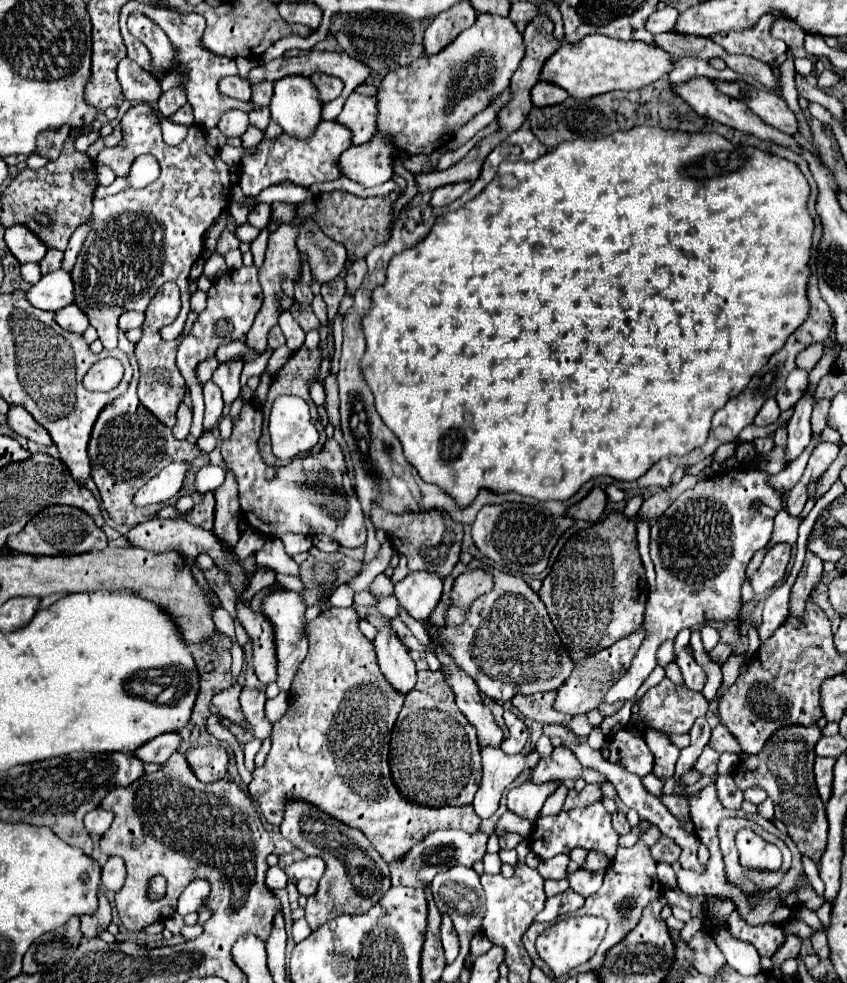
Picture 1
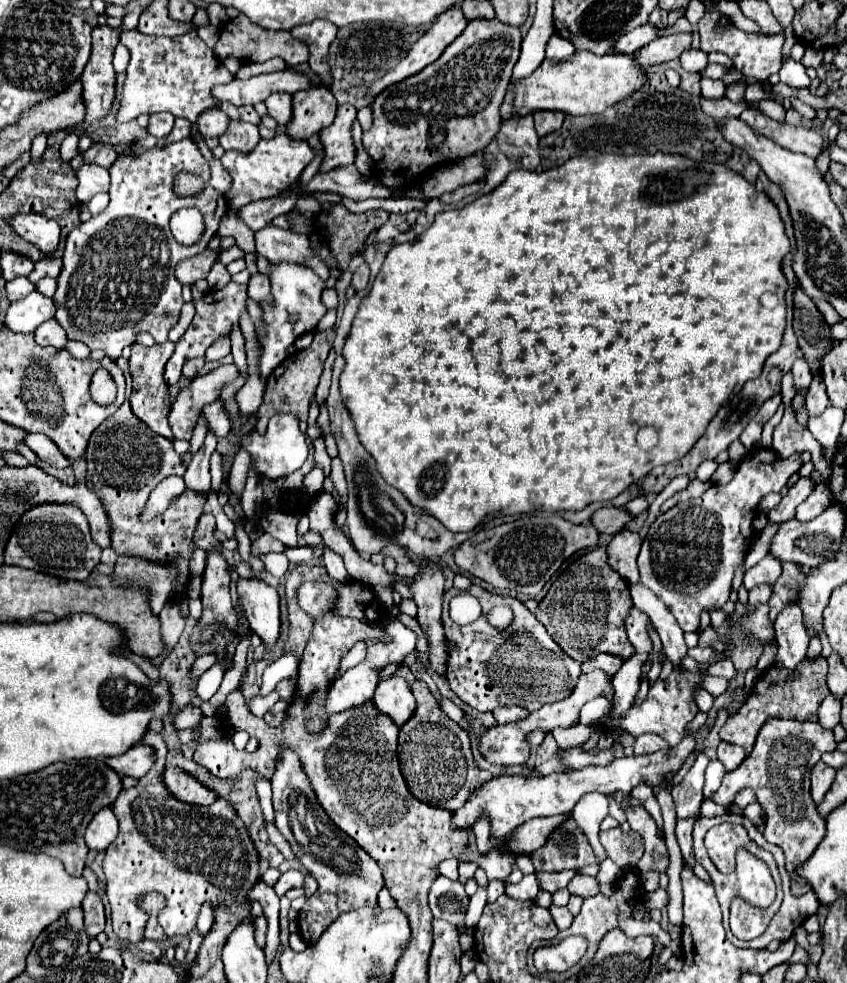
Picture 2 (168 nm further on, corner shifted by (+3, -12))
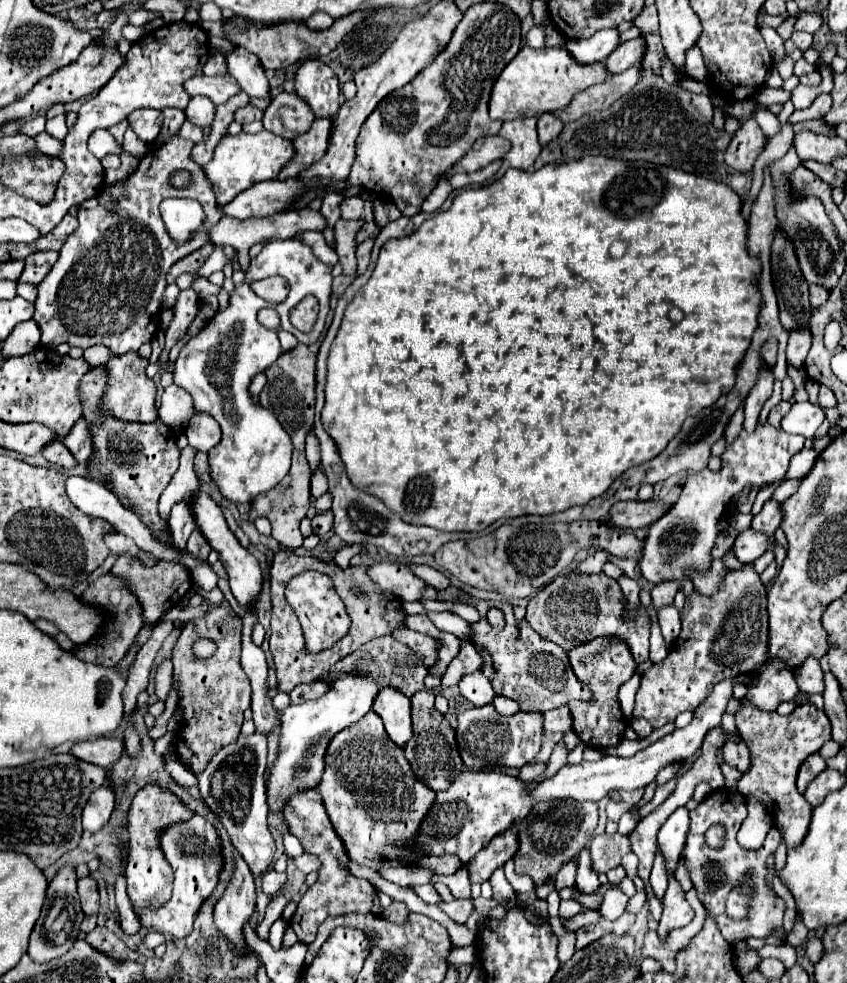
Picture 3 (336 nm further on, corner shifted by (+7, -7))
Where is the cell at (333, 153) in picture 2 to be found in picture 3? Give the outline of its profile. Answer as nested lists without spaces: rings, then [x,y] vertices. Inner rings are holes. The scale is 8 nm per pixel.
[[[316,119],[304,135],[294,139],[296,147],[296,157],[280,171],[278,179],[288,179],[288,177],[298,177],[306,167],[316,163],[316,159],[322,159],[322,153],[326,153],[328,141],[330,141],[330,127],[332,119]]]

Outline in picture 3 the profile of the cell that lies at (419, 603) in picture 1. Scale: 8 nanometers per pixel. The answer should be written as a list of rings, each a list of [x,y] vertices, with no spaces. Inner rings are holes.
[[[348,671],[342,673],[342,677],[336,679],[330,685],[330,691],[326,691],[326,695],[322,695],[320,699],[310,703],[290,705],[282,713],[278,759],[274,761],[270,783],[266,789],[268,805],[272,811],[282,811],[284,801],[298,789],[318,785],[324,771],[324,753],[330,739],[338,731],[346,729],[350,723],[362,719],[372,709],[372,701],[376,693],[378,693],[378,683],[372,677],[360,675],[356,671]]]

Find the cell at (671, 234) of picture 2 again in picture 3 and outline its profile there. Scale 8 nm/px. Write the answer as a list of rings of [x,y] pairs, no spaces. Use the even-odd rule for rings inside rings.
[[[586,155],[582,159],[572,159],[566,163],[550,163],[534,173],[510,169],[502,175],[502,179],[494,181],[488,187],[466,189],[466,191],[458,193],[448,211],[436,213],[432,219],[426,219],[422,223],[422,227],[418,231],[414,231],[412,235],[402,237],[402,239],[390,239],[384,243],[384,247],[380,249],[378,263],[376,263],[372,277],[356,293],[356,297],[344,311],[340,331],[332,343],[330,357],[328,357],[326,405],[322,411],[322,421],[324,421],[326,431],[332,435],[332,439],[336,441],[336,445],[340,449],[340,457],[346,465],[350,481],[356,487],[368,491],[370,495],[380,497],[404,521],[416,523],[416,525],[428,525],[428,527],[434,527],[440,531],[482,531],[498,519],[520,517],[520,515],[550,515],[550,513],[566,511],[574,505],[586,505],[590,499],[602,495],[612,485],[612,481],[616,477],[620,477],[626,469],[638,467],[638,465],[654,459],[656,455],[660,455],[668,447],[670,439],[674,439],[674,435],[678,435],[686,417],[698,415],[698,411],[702,411],[704,407],[710,407],[722,393],[726,393],[734,387],[736,371],[750,347],[754,331],[758,329],[758,315],[762,309],[762,293],[758,287],[758,275],[762,273],[762,265],[760,265],[760,259],[752,257],[748,251],[748,245],[746,245],[748,227],[750,227],[748,219],[742,215],[740,195],[724,183],[714,183],[712,179],[706,179],[700,175],[690,175],[690,173],[686,173],[682,169],[674,169],[674,167],[658,167],[656,163],[642,163],[642,161],[626,163],[620,159],[610,159],[610,157],[600,157],[600,155]],[[670,307],[678,307],[684,313],[684,319],[680,323],[670,321],[670,317],[668,317]]]

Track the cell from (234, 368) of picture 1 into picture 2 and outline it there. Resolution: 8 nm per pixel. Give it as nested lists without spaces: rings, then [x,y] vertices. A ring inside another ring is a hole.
[[[218,400],[214,404],[208,404],[204,408],[204,418],[206,418],[206,430],[208,430],[208,434],[214,434],[218,440],[228,436],[230,422],[226,420],[226,414],[222,412],[222,404],[218,404]]]

